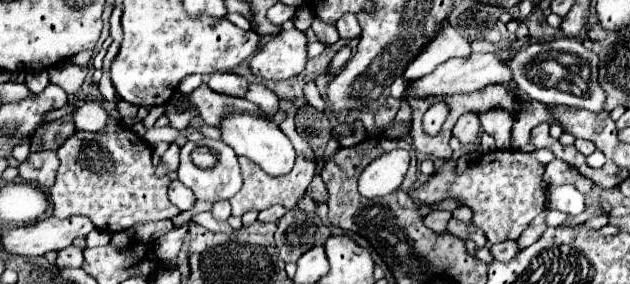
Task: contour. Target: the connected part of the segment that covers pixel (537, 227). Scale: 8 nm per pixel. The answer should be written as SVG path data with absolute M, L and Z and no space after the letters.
M546 211L540 213L540 215L538 215L530 225L528 225L528 229L520 235L520 241L516 241L516 243L518 243L518 249L524 249L524 247L532 245L532 243L534 243L534 241L544 233L544 229L546 229L544 215L546 215Z

